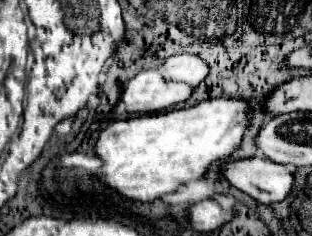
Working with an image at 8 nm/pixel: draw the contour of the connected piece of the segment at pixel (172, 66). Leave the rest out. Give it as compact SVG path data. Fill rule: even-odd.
M178 54L178 56L170 56L164 62L162 74L170 80L198 86L210 74L210 68L208 68L208 62L204 62L194 54Z

